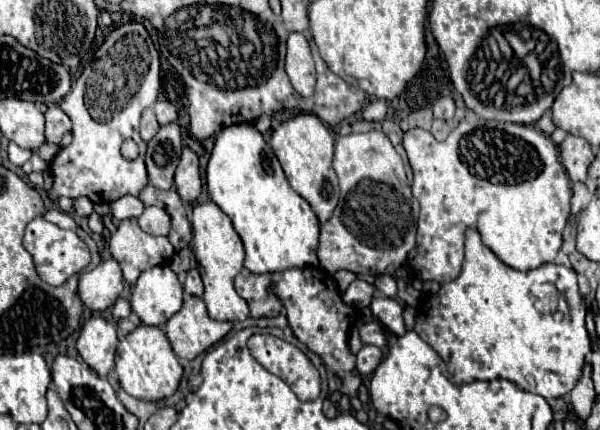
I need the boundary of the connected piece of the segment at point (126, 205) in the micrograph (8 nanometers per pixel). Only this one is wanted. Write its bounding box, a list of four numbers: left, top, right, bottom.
[109,194,145,220]

